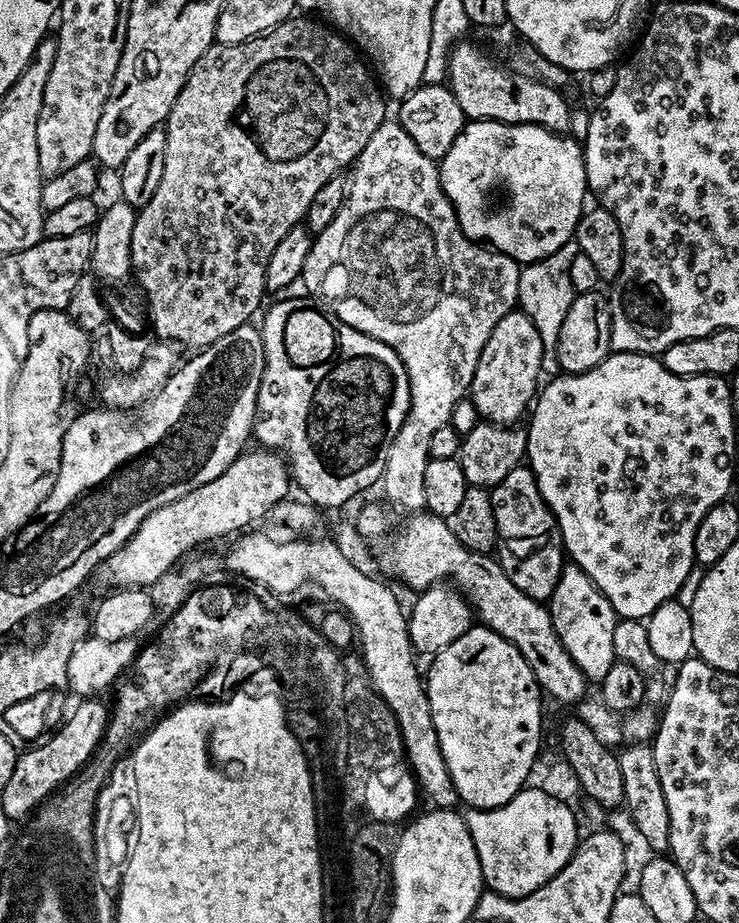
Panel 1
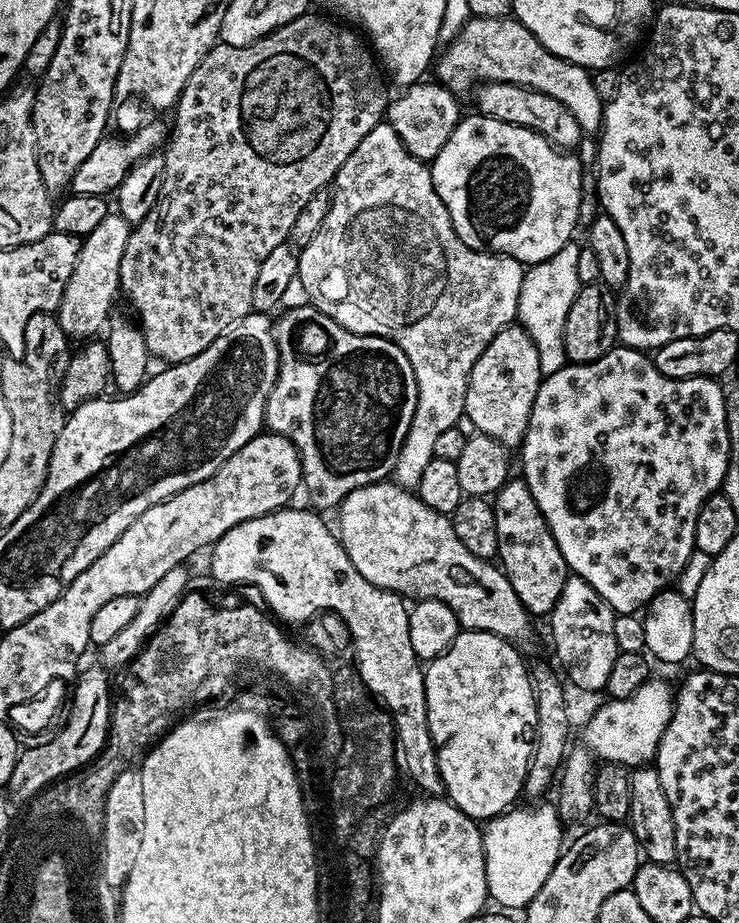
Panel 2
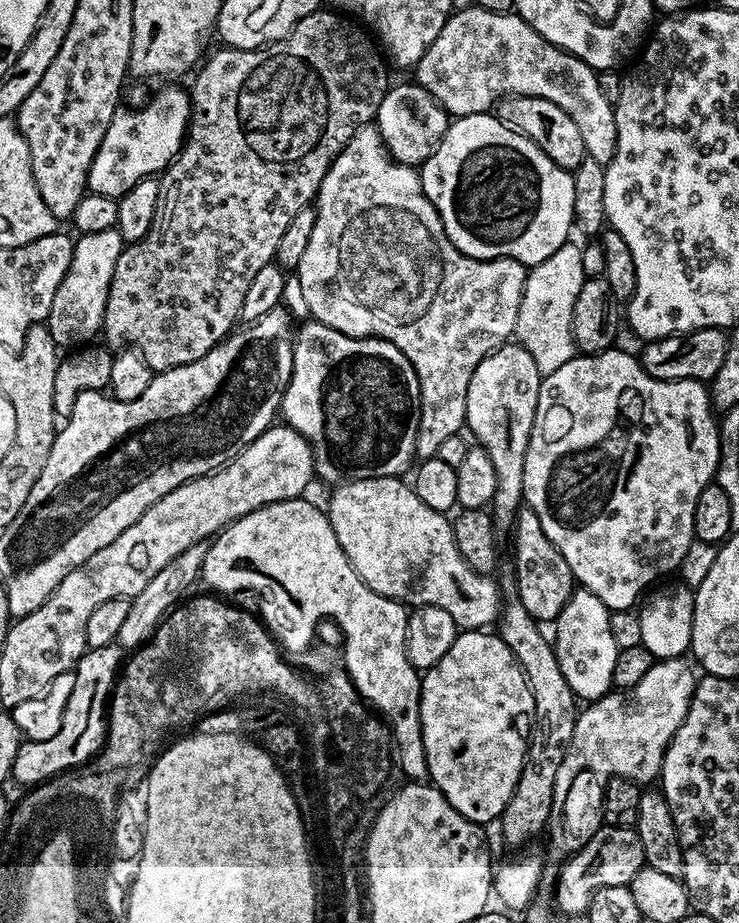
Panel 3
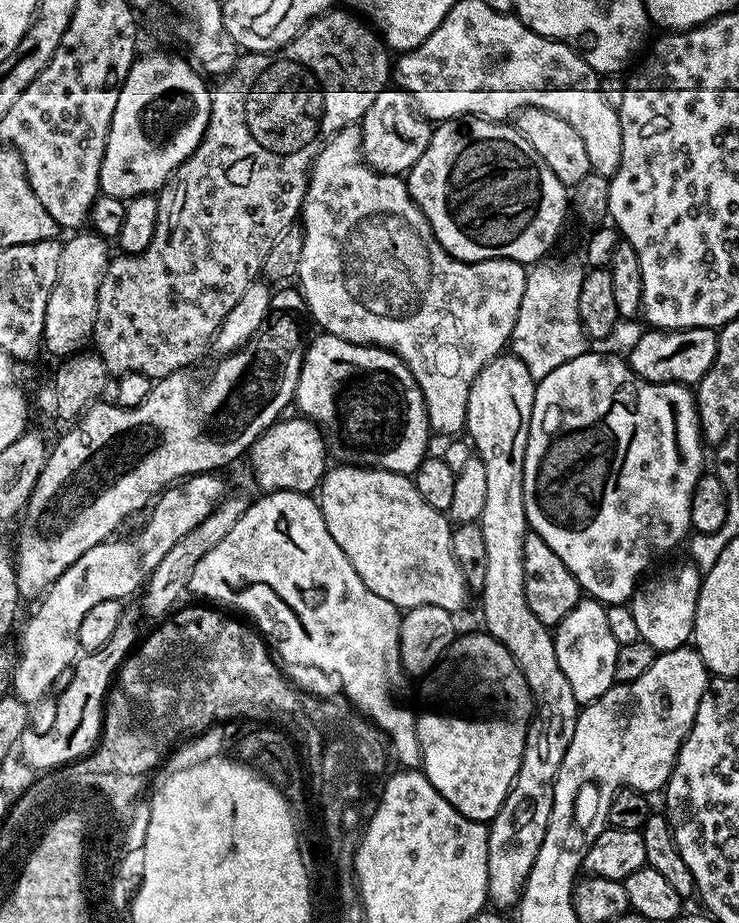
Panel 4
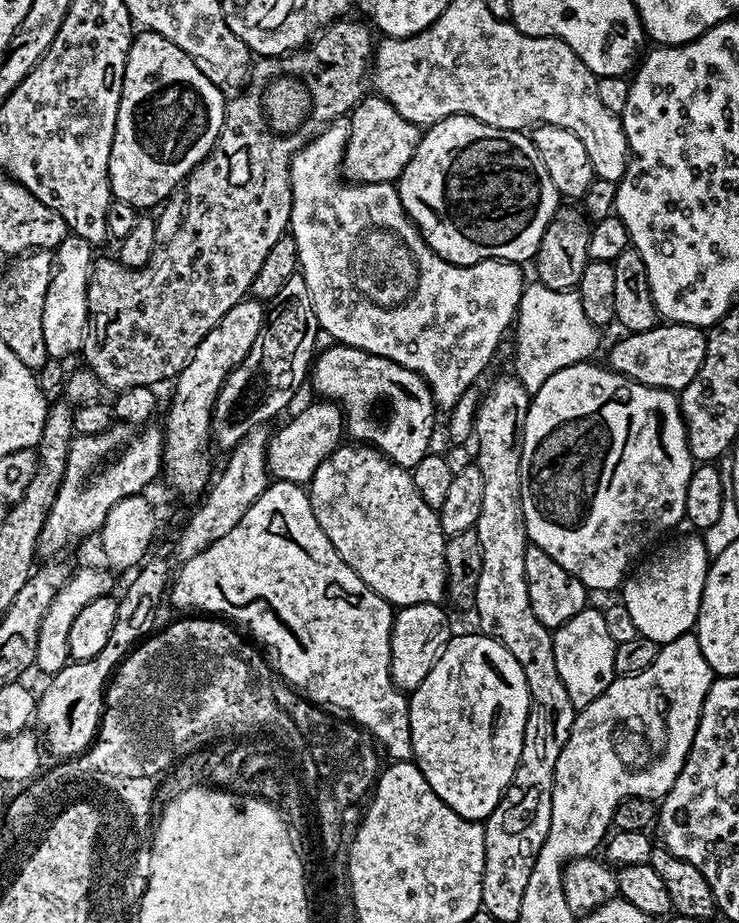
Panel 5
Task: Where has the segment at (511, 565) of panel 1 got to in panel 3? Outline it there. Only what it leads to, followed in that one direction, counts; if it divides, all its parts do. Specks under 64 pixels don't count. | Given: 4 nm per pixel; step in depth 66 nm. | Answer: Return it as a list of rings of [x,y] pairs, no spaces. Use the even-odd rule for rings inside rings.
[[[527,506],[521,507],[516,514],[514,533],[516,532],[516,549],[512,556],[516,559],[516,592],[515,599],[526,606],[526,610],[538,622],[554,622],[562,614],[566,602],[574,591],[574,577],[566,558],[546,538],[546,530],[542,530],[542,522],[538,522],[538,514]]]

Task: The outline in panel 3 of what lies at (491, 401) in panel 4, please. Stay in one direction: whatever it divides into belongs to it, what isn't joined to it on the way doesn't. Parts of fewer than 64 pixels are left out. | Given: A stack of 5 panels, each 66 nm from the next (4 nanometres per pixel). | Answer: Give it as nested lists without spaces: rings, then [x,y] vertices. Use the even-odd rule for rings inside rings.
[[[509,342],[496,348],[474,370],[470,378],[470,386],[466,390],[467,431],[476,435],[475,443],[490,454],[490,462],[494,465],[494,475],[498,484],[494,490],[494,498],[490,505],[492,519],[497,529],[511,529],[516,522],[516,514],[522,507],[524,498],[524,471],[526,470],[526,450],[530,446],[530,434],[534,426],[534,414],[538,410],[538,394],[540,393],[541,374],[538,366],[534,366],[534,358],[519,342]],[[509,600],[509,604],[507,601],[503,605],[498,617],[498,635],[506,642],[506,646],[520,663],[525,678],[528,679],[536,715],[532,735],[528,741],[528,757],[524,759],[524,769],[510,802],[500,815],[498,827],[506,843],[524,844],[527,840],[534,839],[539,832],[541,835],[545,831],[552,809],[554,778],[558,774],[558,766],[562,766],[562,758],[566,758],[570,738],[574,738],[578,701],[562,674],[562,666],[558,666],[553,641],[544,637],[544,632],[540,629],[543,627],[528,613],[526,606],[522,606],[520,600]]]

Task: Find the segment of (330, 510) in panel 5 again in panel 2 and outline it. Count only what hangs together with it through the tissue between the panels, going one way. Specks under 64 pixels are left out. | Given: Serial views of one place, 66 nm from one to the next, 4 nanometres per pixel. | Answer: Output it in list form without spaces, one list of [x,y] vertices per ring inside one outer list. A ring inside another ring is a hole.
[[[381,482],[355,488],[340,504],[340,528],[338,539],[343,544],[354,570],[374,586],[387,592],[395,592],[412,602],[440,600],[454,610],[461,629],[473,632],[489,632],[501,636],[517,646],[523,646],[532,636],[533,617],[522,606],[514,586],[504,577],[503,571],[492,560],[480,560],[454,534],[451,519],[438,510],[430,510],[415,491],[402,488],[395,482]]]

